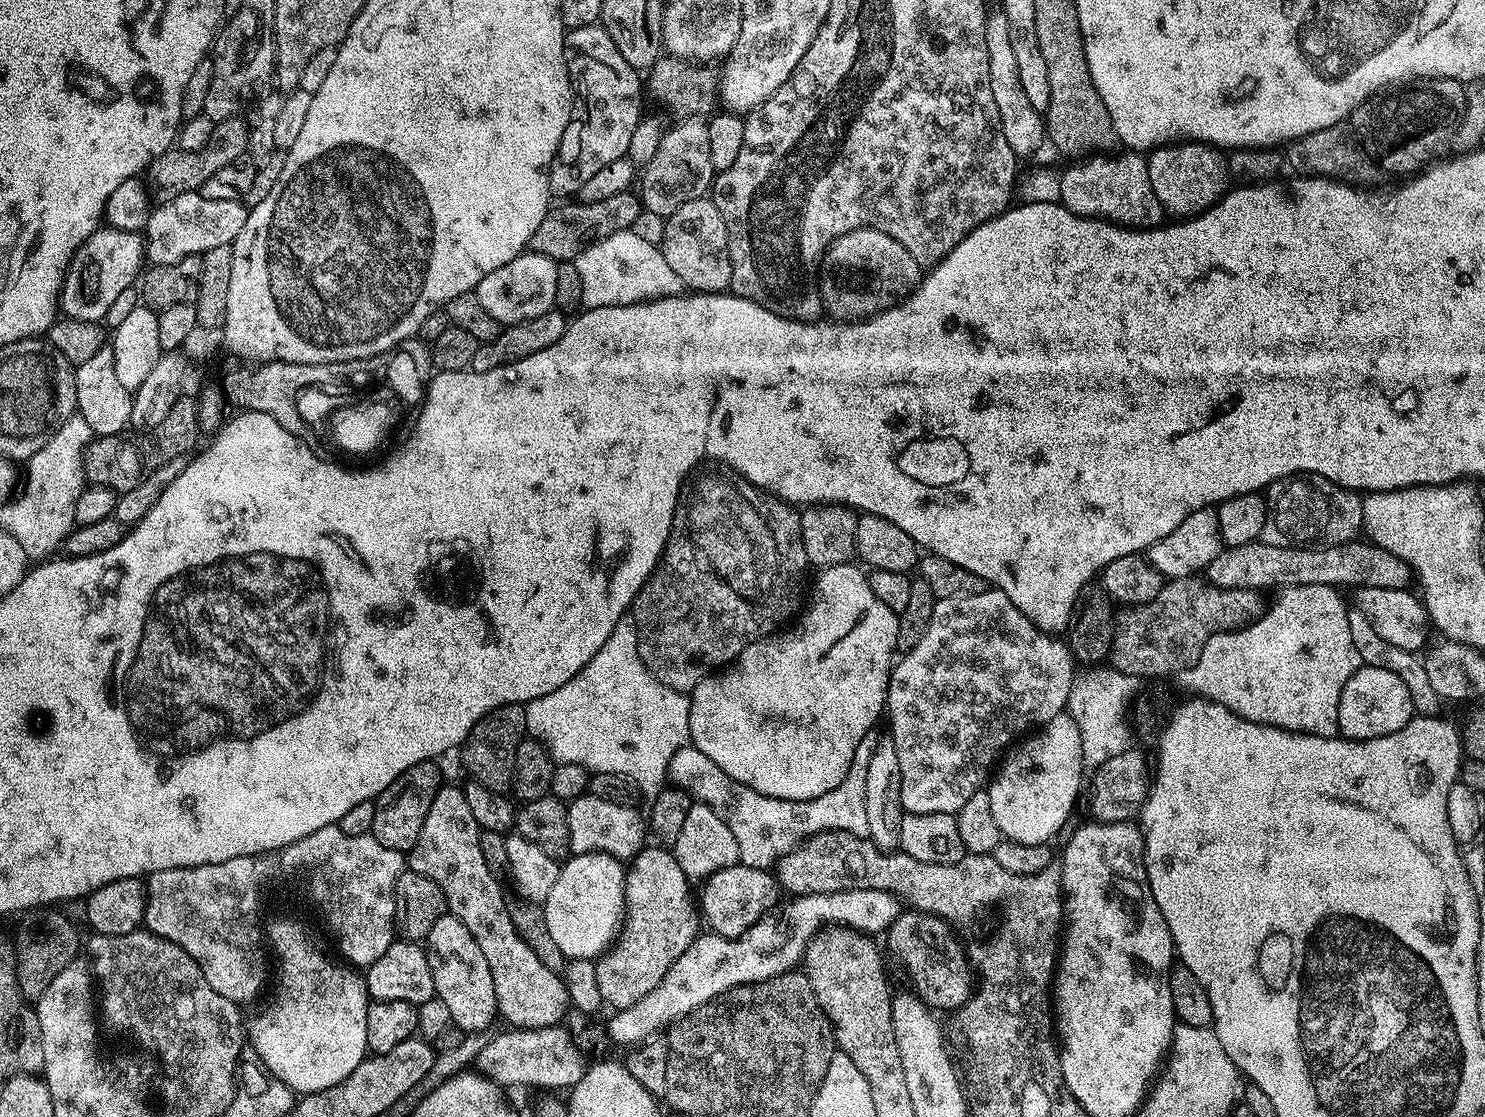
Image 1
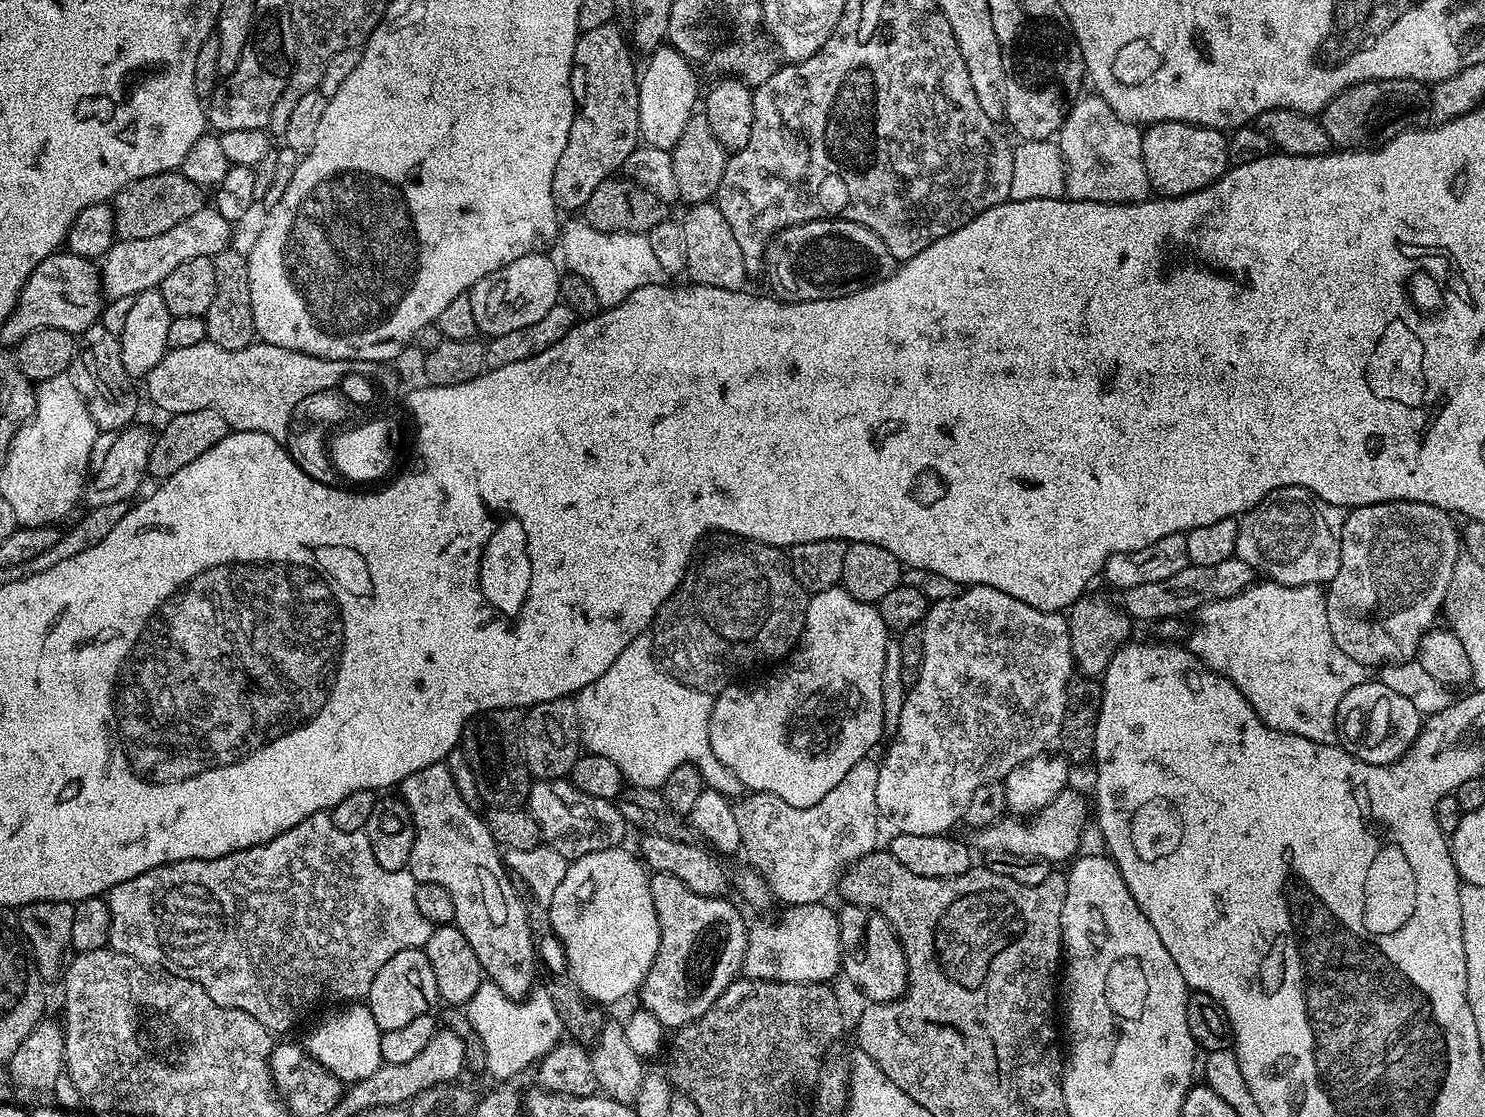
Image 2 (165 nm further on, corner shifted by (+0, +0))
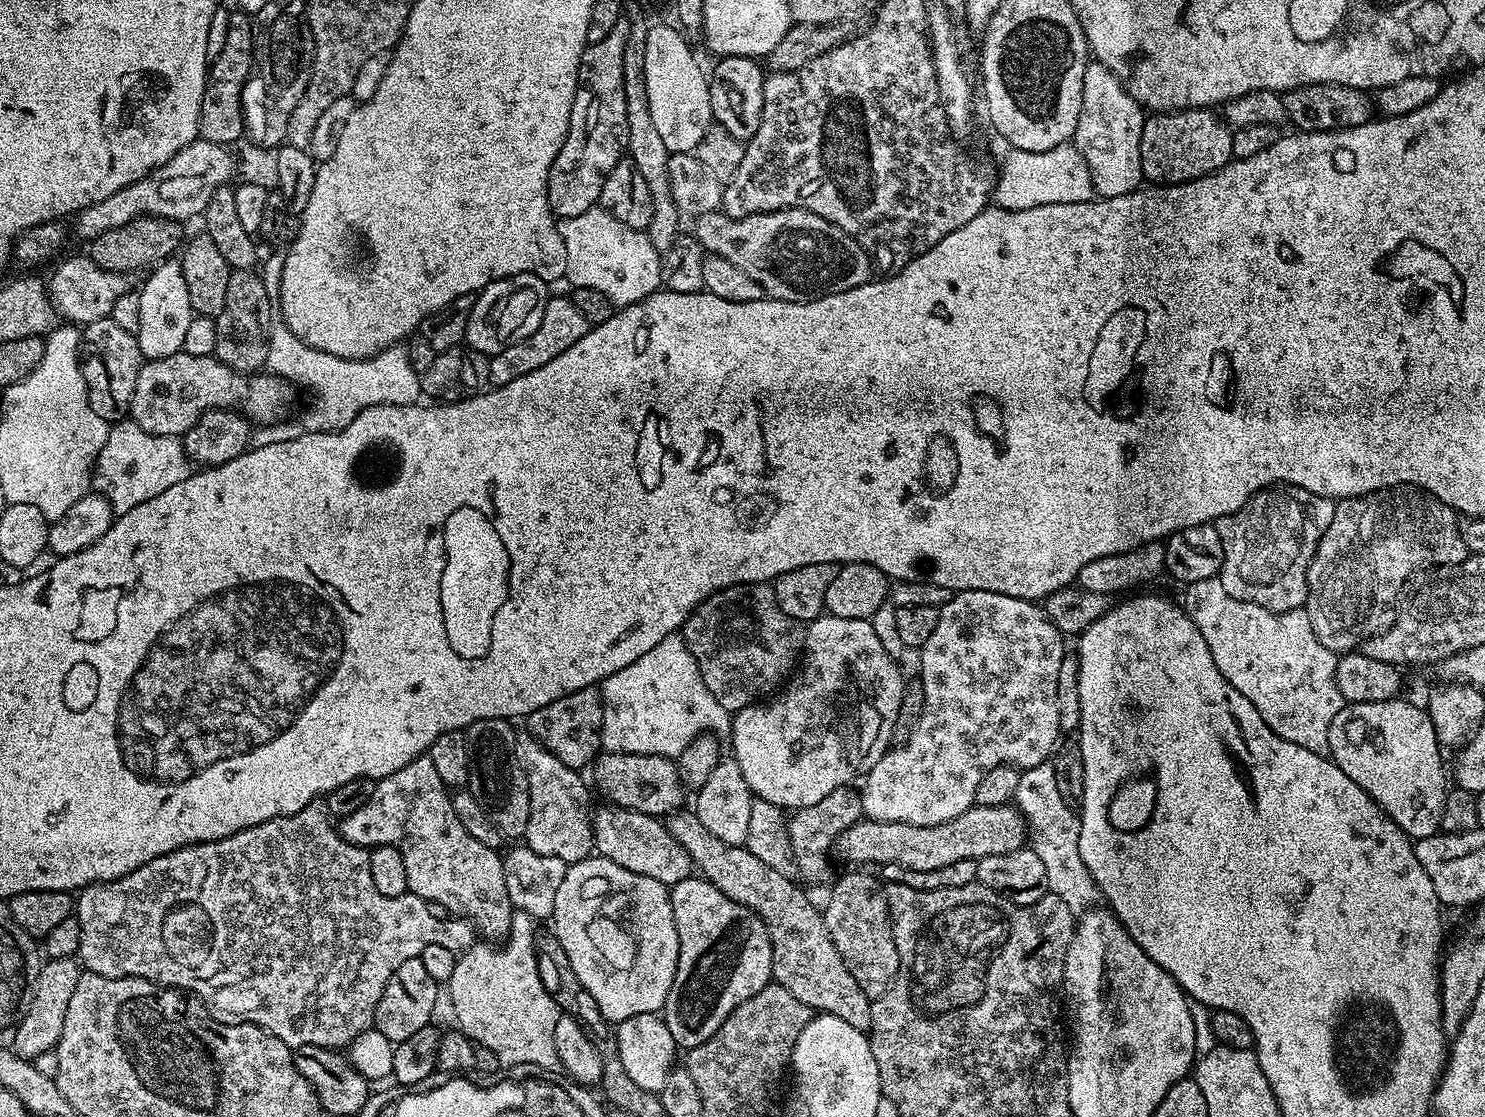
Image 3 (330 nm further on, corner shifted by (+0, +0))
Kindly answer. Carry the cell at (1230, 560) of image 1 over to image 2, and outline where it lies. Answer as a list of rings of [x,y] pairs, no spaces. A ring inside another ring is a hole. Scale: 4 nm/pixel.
[[[1235,558],[1226,562],[1218,562],[1215,566],[1198,566],[1197,564],[1187,564],[1182,570],[1178,570],[1178,574],[1172,575],[1171,578],[1162,578],[1162,582],[1145,582],[1142,586],[1130,586],[1123,589],[1119,593],[1119,607],[1133,621],[1152,620],[1151,622],[1159,622],[1162,620],[1170,620],[1173,618],[1184,618],[1187,612],[1191,614],[1199,613],[1201,608],[1208,604],[1218,602],[1222,598],[1230,598],[1234,594],[1238,594],[1243,588],[1250,588],[1254,583],[1254,570],[1250,566],[1246,566],[1246,562]]]

